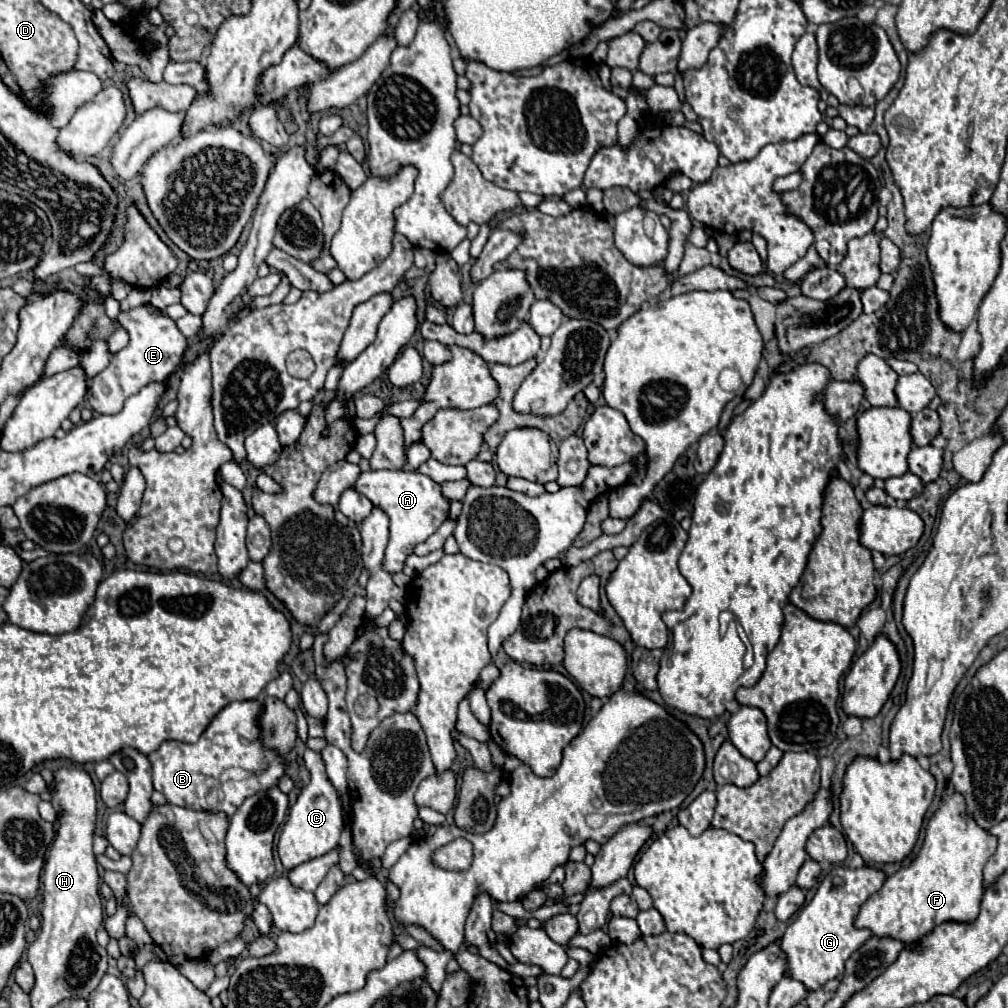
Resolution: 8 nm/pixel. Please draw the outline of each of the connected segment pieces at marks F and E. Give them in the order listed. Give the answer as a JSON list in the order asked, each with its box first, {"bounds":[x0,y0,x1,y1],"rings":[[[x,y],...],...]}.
[{"bounds":[856,792,996,946],"rings":[[[954,792],[928,820],[918,856],[892,874],[884,886],[866,900],[856,918],[856,926],[872,930],[874,936],[892,936],[906,942],[906,946],[914,946],[942,922],[972,922],[980,912],[984,894],[982,870],[994,850],[996,836],[976,824],[966,812],[964,796]]]},{"bounds":[88,306,186,414],"rings":[[[138,306],[134,310],[120,312],[118,322],[128,330],[130,342],[126,348],[112,354],[108,368],[90,378],[88,402],[98,414],[118,414],[128,396],[138,394],[150,382],[166,380],[178,366],[186,348],[186,338],[180,334],[174,320],[160,316],[154,310],[156,308],[150,306]]]}]

